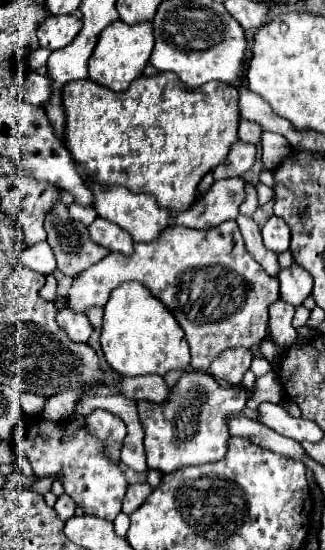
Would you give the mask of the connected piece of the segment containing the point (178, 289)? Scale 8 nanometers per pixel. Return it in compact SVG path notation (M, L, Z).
M234 220L222 222L220 226L216 226L216 230L190 230L184 226L170 224L160 232L156 240L136 244L134 254L130 256L108 254L90 270L84 270L74 278L70 292L66 296L66 306L74 312L86 312L92 306L104 308L106 302L110 300L112 290L130 280L144 284L152 292L152 296L156 296L174 314L192 350L190 366L194 370L204 370L204 372L210 368L212 360L226 348L236 348L236 346L250 348L252 344L264 340L268 336L268 306L280 298L278 278L268 278L268 274L260 270L258 262L248 254L244 238Z

